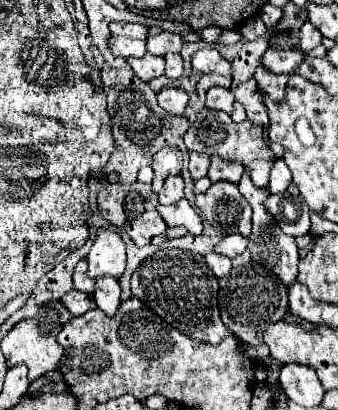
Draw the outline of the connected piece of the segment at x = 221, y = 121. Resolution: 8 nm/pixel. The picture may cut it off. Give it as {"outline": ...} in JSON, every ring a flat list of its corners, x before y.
{"outline":[[205,107,203,111,199,111,195,123,187,129,185,145,189,151,219,155,219,157,243,163,249,169,251,179,257,187,267,187,267,183,269,183,269,171,275,163,275,155,263,139,263,127,261,125,253,125,251,121,233,123,233,119,227,113]]}

